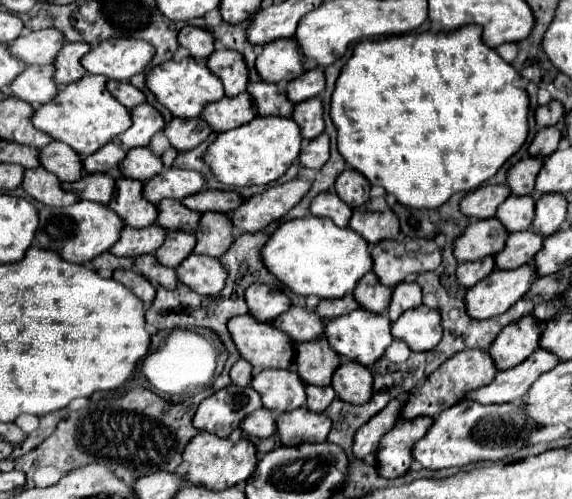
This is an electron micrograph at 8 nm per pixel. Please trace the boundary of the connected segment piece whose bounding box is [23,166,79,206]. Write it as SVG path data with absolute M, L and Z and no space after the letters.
M43 166L25 170L23 188L29 196L33 196L35 200L39 200L47 206L67 206L67 204L75 204L79 200L79 196L73 196L73 192L65 192L61 188L59 178L53 176L51 172L47 172Z

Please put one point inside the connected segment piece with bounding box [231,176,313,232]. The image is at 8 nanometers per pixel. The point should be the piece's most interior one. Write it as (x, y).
(255, 213)

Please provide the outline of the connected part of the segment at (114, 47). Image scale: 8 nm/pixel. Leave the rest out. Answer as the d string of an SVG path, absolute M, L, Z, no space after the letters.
M111 38L95 44L89 54L81 58L89 74L103 74L113 80L129 80L143 72L155 56L155 48L145 40Z

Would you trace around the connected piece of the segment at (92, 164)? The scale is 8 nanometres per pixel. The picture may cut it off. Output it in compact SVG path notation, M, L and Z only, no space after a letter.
M113 140L111 144L105 144L99 152L87 156L83 160L83 168L89 174L93 174L93 172L115 172L121 166L121 162L125 160L125 154L127 154L127 150L117 140Z

